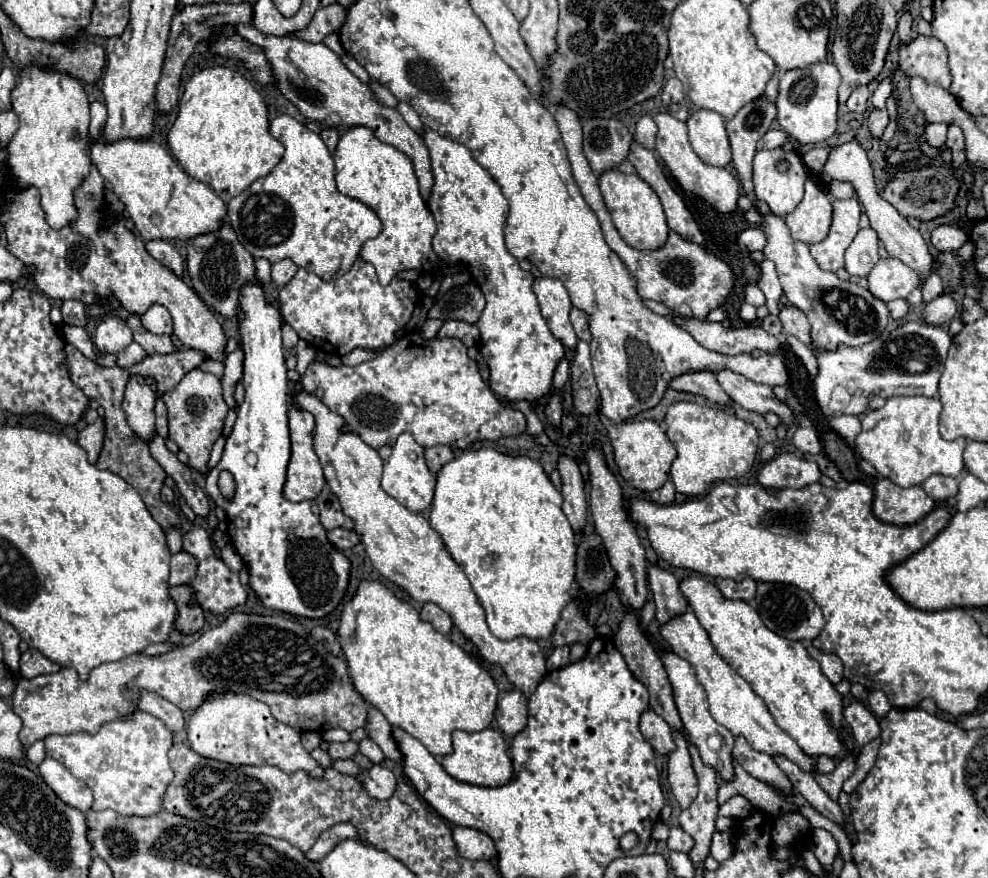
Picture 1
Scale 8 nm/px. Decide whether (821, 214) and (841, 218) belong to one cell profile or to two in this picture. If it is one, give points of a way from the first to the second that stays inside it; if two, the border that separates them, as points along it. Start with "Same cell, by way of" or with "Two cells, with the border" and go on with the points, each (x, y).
Two cells, with the border (809, 246), (813, 245), (814, 243), (819, 243), (820, 241), (823, 241), (828, 236), (828, 231), (832, 222), (832, 200)

